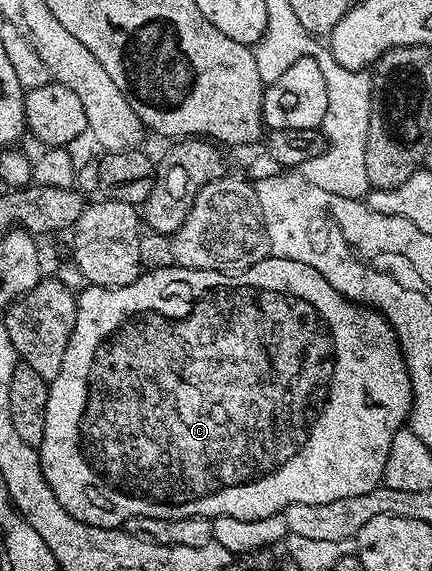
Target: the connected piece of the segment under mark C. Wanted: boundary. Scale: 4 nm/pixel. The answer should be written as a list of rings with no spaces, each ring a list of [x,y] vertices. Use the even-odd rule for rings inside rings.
[[[268,256],[268,257],[266,257],[266,258],[263,258],[263,259],[261,259],[261,260],[260,260],[260,261],[259,261],[259,262],[258,262],[258,263],[257,263],[257,264],[253,264],[253,265],[252,265],[252,266],[251,266],[251,267],[250,267],[250,268],[249,268],[249,269],[247,269],[247,270],[244,270],[244,271],[243,271],[243,273],[241,273],[241,274],[222,274],[222,273],[221,273],[221,272],[217,272],[217,271],[216,271],[216,270],[190,270],[190,269],[189,269],[189,268],[185,268],[185,267],[184,267],[184,266],[176,266],[176,265],[173,265],[173,266],[170,266],[170,267],[169,267],[169,268],[161,268],[161,269],[160,269],[160,270],[148,270],[148,271],[146,271],[146,272],[143,272],[143,273],[140,273],[140,276],[139,276],[139,278],[138,278],[138,279],[137,279],[137,281],[135,281],[135,282],[134,282],[134,283],[133,283],[133,284],[125,284],[125,285],[124,285],[124,286],[118,286],[118,287],[117,287],[117,288],[105,288],[105,287],[104,287],[104,286],[92,286],[92,285],[90,285],[90,284],[87,284],[87,285],[84,285],[84,286],[83,286],[83,287],[82,287],[82,289],[80,289],[80,290],[79,290],[79,291],[78,291],[78,294],[77,294],[77,301],[76,301],[76,303],[75,303],[75,323],[74,323],[74,324],[73,324],[73,332],[72,332],[72,333],[71,333],[71,335],[70,335],[70,336],[69,336],[69,344],[68,344],[68,345],[67,345],[67,347],[66,347],[66,348],[65,348],[65,356],[64,356],[64,357],[63,357],[63,359],[62,359],[62,360],[61,360],[61,372],[57,372],[57,376],[56,376],[56,377],[55,377],[55,378],[54,378],[54,380],[52,380],[52,381],[51,381],[51,382],[50,382],[50,384],[49,384],[49,385],[48,385],[48,387],[47,387],[47,403],[46,403],[46,404],[45,404],[45,436],[41,436],[41,444],[40,444],[40,445],[39,445],[39,446],[38,446],[38,448],[37,448],[37,449],[38,449],[38,451],[39,451],[39,463],[40,463],[40,464],[41,464],[41,472],[42,472],[42,473],[43,473],[43,475],[44,475],[44,476],[45,476],[45,480],[46,480],[46,481],[47,481],[47,483],[48,483],[48,484],[49,484],[49,488],[50,488],[50,489],[51,489],[51,491],[52,491],[52,492],[53,492],[53,496],[54,496],[54,497],[55,497],[55,499],[56,499],[56,500],[57,500],[57,504],[61,504],[61,508],[65,508],[65,512],[69,512],[69,516],[73,516],[73,517],[74,517],[74,518],[76,518],[76,519],[77,519],[77,520],[81,520],[81,521],[82,521],[82,522],[84,522],[84,523],[85,523],[85,524],[89,524],[89,525],[90,525],[90,526],[105,526],[105,527],[108,527],[108,528],[119,528],[119,527],[122,527],[122,526],[123,526],[123,525],[124,525],[124,524],[127,524],[127,523],[130,523],[130,522],[131,522],[131,521],[132,521],[132,520],[134,520],[134,519],[136,519],[136,518],[158,518],[158,519],[159,519],[159,520],[181,520],[181,519],[182,519],[182,518],[188,518],[188,517],[189,517],[189,516],[197,516],[197,515],[198,515],[198,514],[200,514],[200,515],[201,515],[201,517],[203,517],[203,518],[210,518],[210,519],[212,519],[212,518],[216,518],[216,517],[217,517],[217,516],[233,516],[233,517],[234,517],[234,518],[236,518],[236,519],[237,519],[237,520],[261,520],[261,519],[262,519],[262,518],[264,518],[264,517],[265,517],[265,516],[273,516],[273,515],[274,515],[274,514],[277,514],[277,513],[280,513],[280,512],[282,512],[282,510],[284,510],[284,509],[285,509],[285,507],[287,507],[287,506],[288,506],[288,505],[289,505],[289,504],[329,504],[329,500],[341,500],[341,499],[343,499],[343,497],[344,497],[344,496],[361,496],[361,495],[363,495],[363,494],[364,494],[364,493],[365,493],[365,492],[373,492],[373,488],[377,488],[377,487],[378,487],[378,486],[379,486],[379,485],[380,485],[380,484],[381,484],[381,483],[382,483],[382,480],[383,480],[383,473],[384,473],[384,472],[385,472],[385,460],[389,460],[389,444],[393,444],[393,436],[394,436],[394,435],[395,435],[395,434],[396,434],[396,432],[397,432],[397,431],[399,431],[399,430],[402,430],[402,429],[404,429],[404,426],[405,426],[405,423],[406,423],[406,422],[407,422],[407,421],[408,421],[408,418],[409,418],[409,415],[410,415],[410,412],[411,412],[411,381],[410,381],[410,380],[409,380],[409,372],[408,372],[408,371],[407,371],[407,365],[406,365],[406,364],[405,364],[405,360],[404,360],[404,359],[403,359],[403,353],[402,353],[402,352],[401,352],[401,348],[400,348],[400,347],[399,347],[399,341],[398,341],[398,340],[397,340],[397,336],[396,336],[396,335],[395,335],[395,329],[394,329],[394,328],[392,328],[392,327],[391,327],[391,325],[389,325],[389,323],[388,323],[388,322],[387,322],[387,320],[386,320],[386,318],[384,318],[384,317],[383,317],[383,315],[382,315],[382,314],[380,314],[380,313],[379,313],[379,311],[378,311],[378,310],[372,310],[372,309],[370,309],[370,308],[368,308],[368,307],[366,307],[366,306],[364,306],[364,305],[362,305],[362,304],[360,304],[360,303],[358,303],[358,302],[351,302],[351,301],[350,301],[350,300],[349,300],[349,299],[347,299],[347,298],[346,298],[346,297],[345,297],[345,296],[341,296],[341,292],[337,292],[337,291],[336,291],[336,290],[335,290],[335,289],[334,289],[334,288],[333,288],[333,284],[329,284],[329,280],[325,280],[325,276],[321,276],[321,272],[317,272],[317,268],[309,268],[309,264],[301,264],[301,263],[299,263],[299,262],[298,262],[298,261],[297,261],[297,260],[285,260],[285,259],[284,259],[284,258],[277,258],[277,257],[274,257],[274,256]]]

